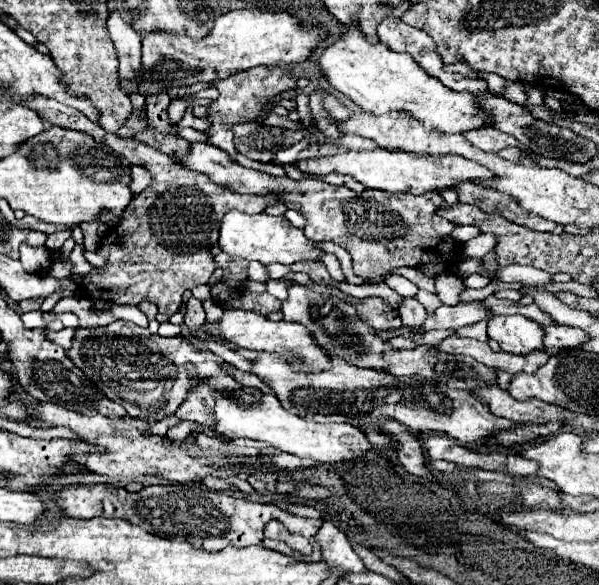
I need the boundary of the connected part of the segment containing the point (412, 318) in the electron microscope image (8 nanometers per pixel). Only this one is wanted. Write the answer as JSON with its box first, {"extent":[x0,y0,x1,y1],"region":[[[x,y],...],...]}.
{"extent":[397,298,427,334],"region":[[[405,298],[397,310],[399,310],[399,316],[401,316],[401,320],[403,320],[405,326],[415,328],[417,334],[425,334],[419,326],[425,322],[427,312],[425,312],[425,308],[419,304],[417,298]]]}

